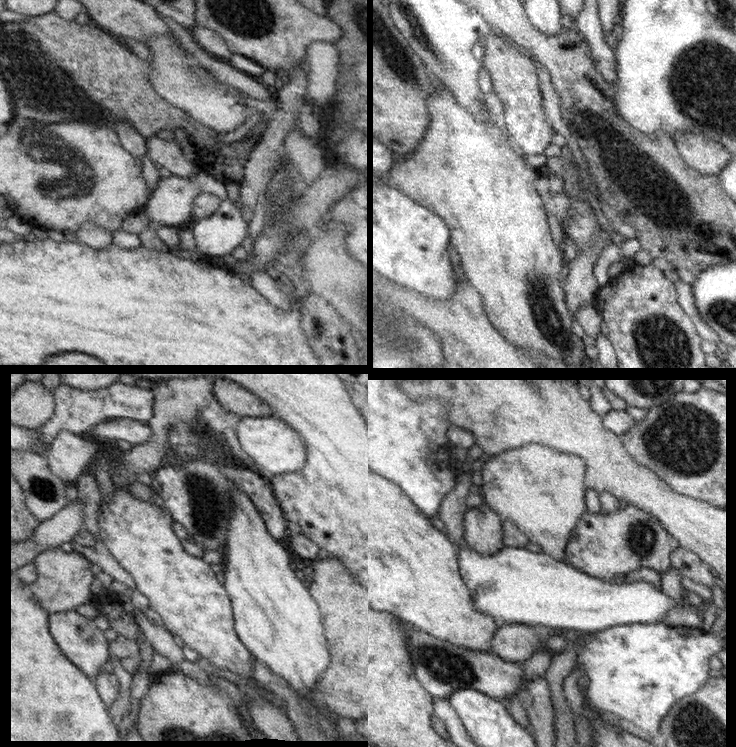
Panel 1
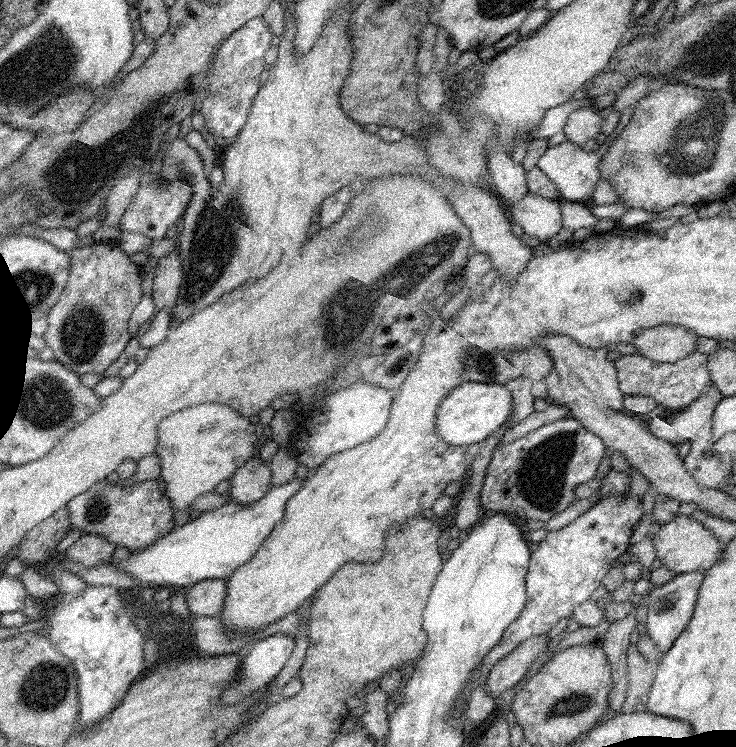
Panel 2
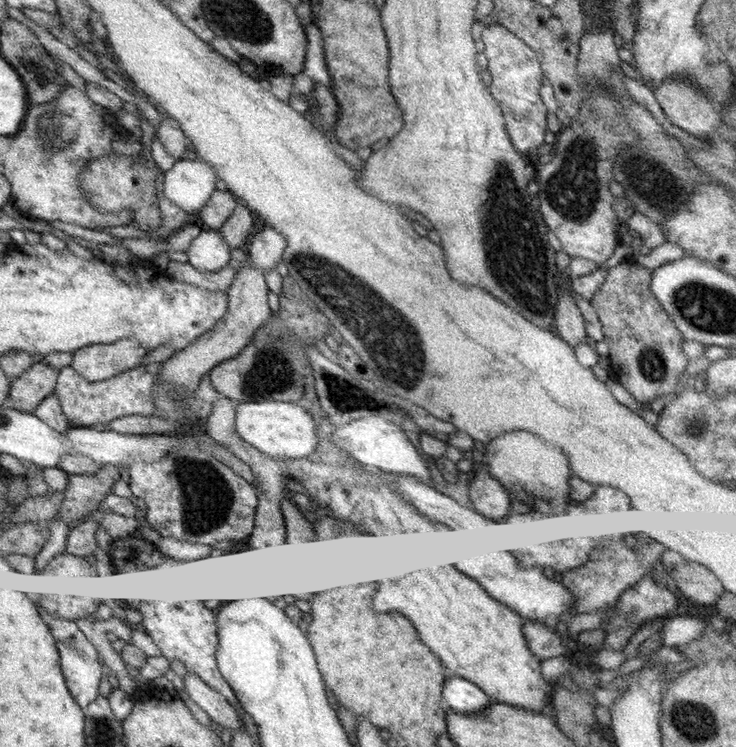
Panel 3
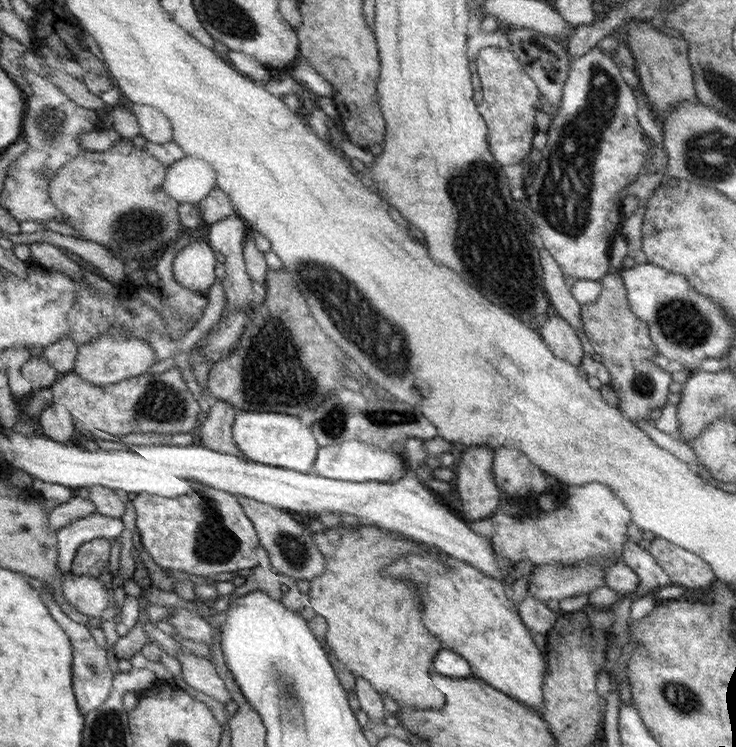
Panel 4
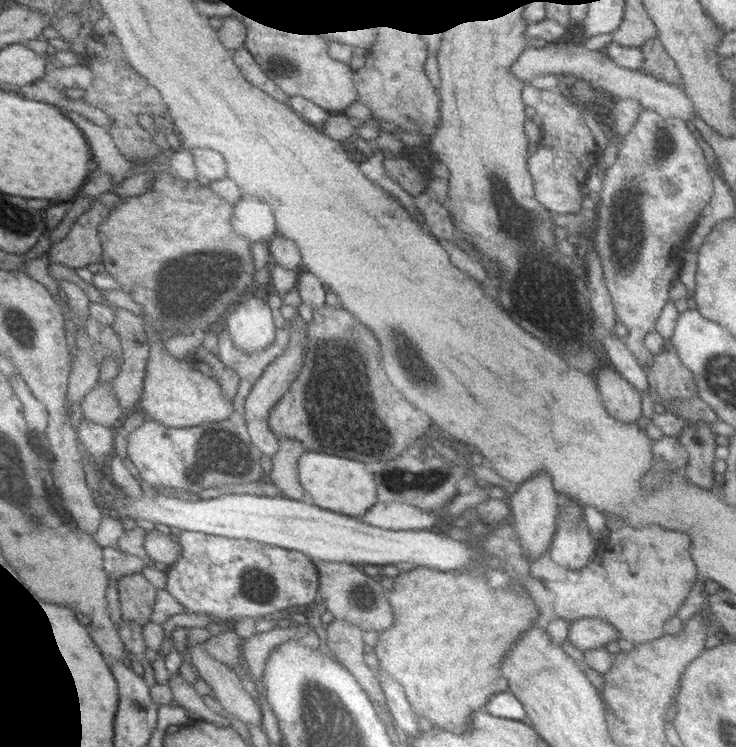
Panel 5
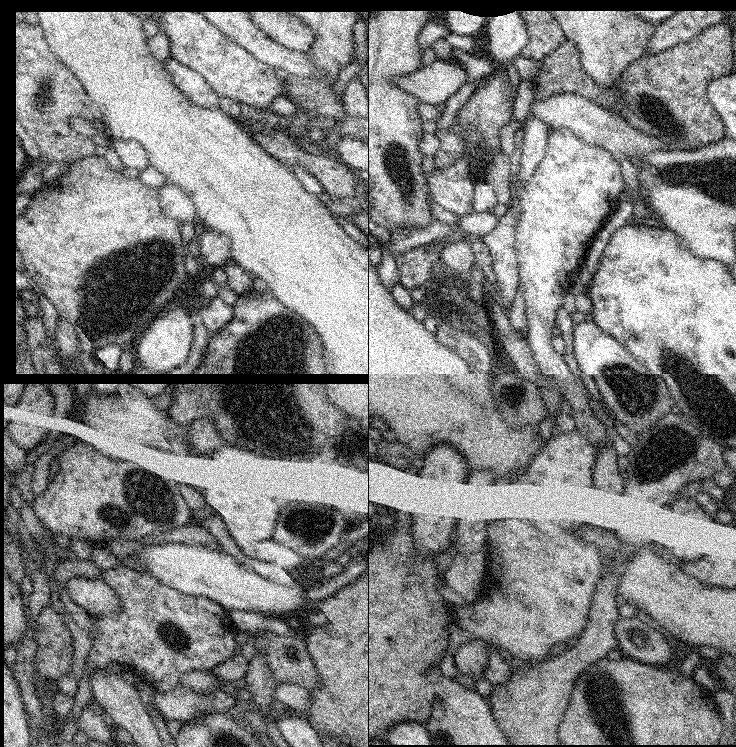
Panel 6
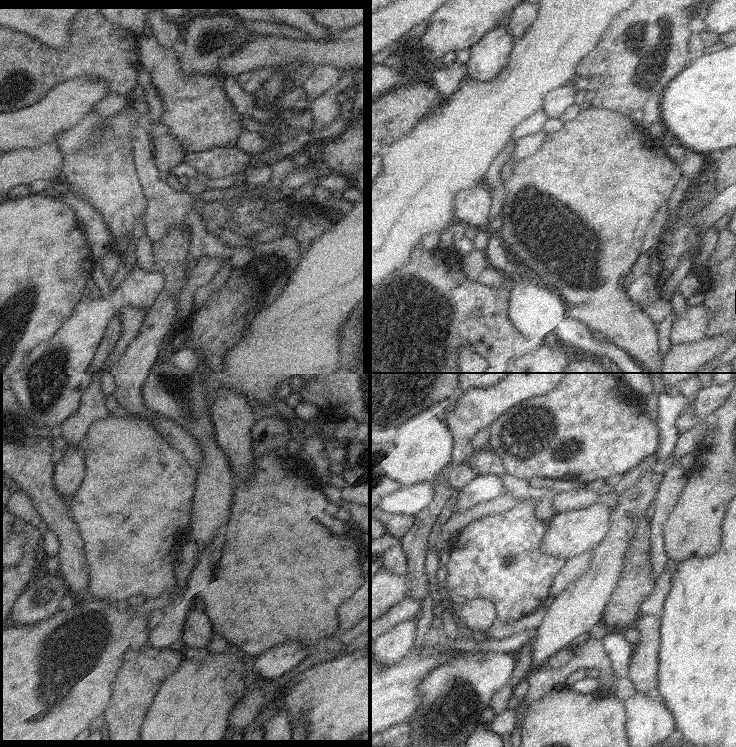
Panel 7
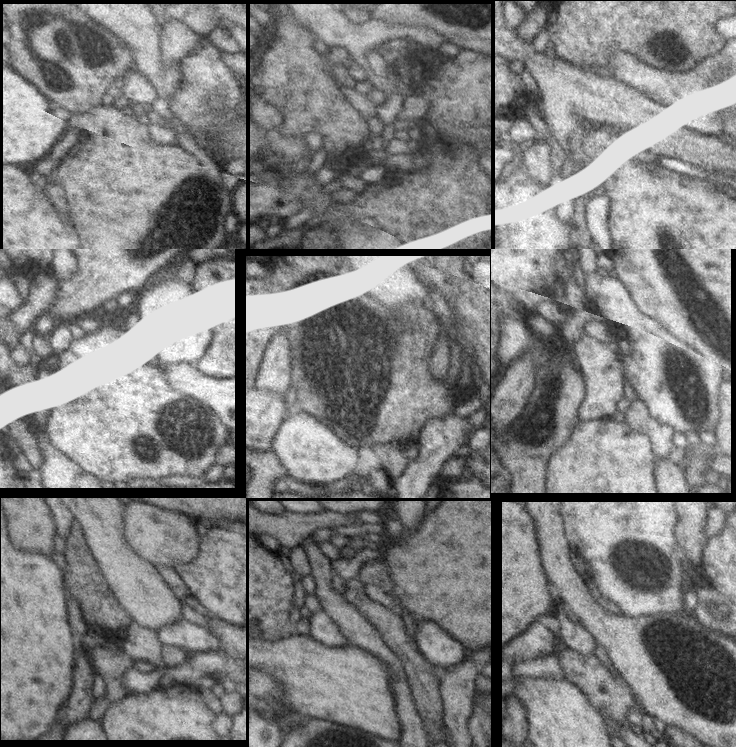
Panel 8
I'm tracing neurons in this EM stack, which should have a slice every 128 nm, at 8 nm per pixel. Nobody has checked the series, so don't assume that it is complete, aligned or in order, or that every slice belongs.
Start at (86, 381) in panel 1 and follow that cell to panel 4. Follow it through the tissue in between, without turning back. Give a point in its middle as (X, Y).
(118, 356)

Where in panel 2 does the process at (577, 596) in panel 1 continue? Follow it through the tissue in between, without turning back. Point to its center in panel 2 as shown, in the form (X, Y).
(213, 548)

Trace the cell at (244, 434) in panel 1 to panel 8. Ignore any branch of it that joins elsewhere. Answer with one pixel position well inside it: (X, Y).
(309, 451)

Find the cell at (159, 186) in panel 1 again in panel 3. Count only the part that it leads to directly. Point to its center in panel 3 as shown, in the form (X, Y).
(189, 183)

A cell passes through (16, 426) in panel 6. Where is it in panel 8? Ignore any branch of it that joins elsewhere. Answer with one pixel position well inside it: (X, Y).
(147, 213)

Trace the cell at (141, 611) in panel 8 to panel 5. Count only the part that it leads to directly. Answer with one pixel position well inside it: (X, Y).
(227, 686)

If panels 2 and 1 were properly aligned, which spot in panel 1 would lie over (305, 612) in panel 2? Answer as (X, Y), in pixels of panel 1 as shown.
(430, 654)

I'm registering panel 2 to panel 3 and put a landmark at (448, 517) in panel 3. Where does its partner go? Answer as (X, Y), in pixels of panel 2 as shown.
(295, 495)

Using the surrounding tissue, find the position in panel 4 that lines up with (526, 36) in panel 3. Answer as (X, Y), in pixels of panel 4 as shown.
(519, 50)

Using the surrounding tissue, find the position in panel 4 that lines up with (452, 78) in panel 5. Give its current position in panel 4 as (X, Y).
(392, 30)

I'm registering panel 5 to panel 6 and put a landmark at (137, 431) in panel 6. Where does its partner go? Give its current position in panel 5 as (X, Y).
(211, 409)

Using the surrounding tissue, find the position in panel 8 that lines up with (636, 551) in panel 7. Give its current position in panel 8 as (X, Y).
(91, 550)

